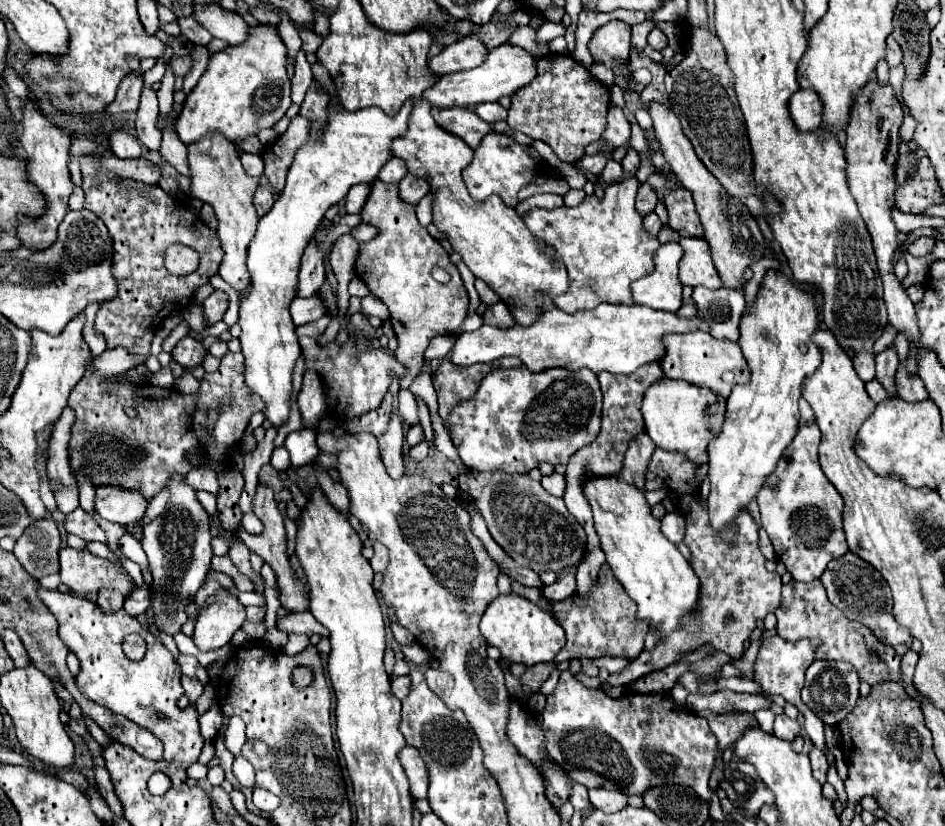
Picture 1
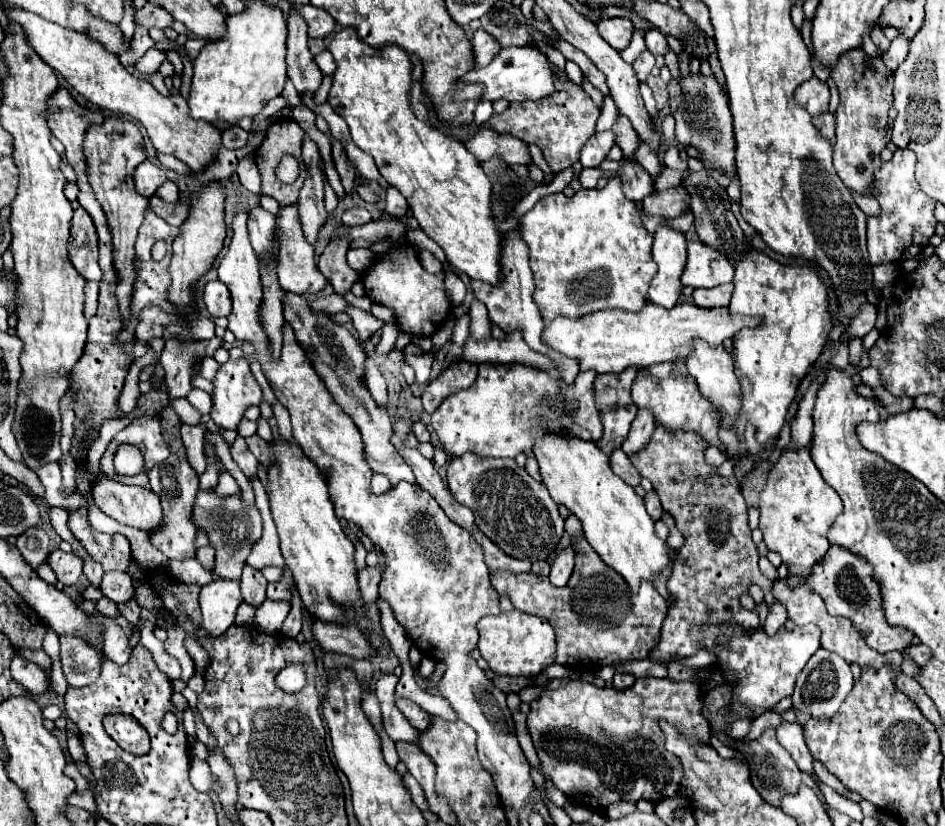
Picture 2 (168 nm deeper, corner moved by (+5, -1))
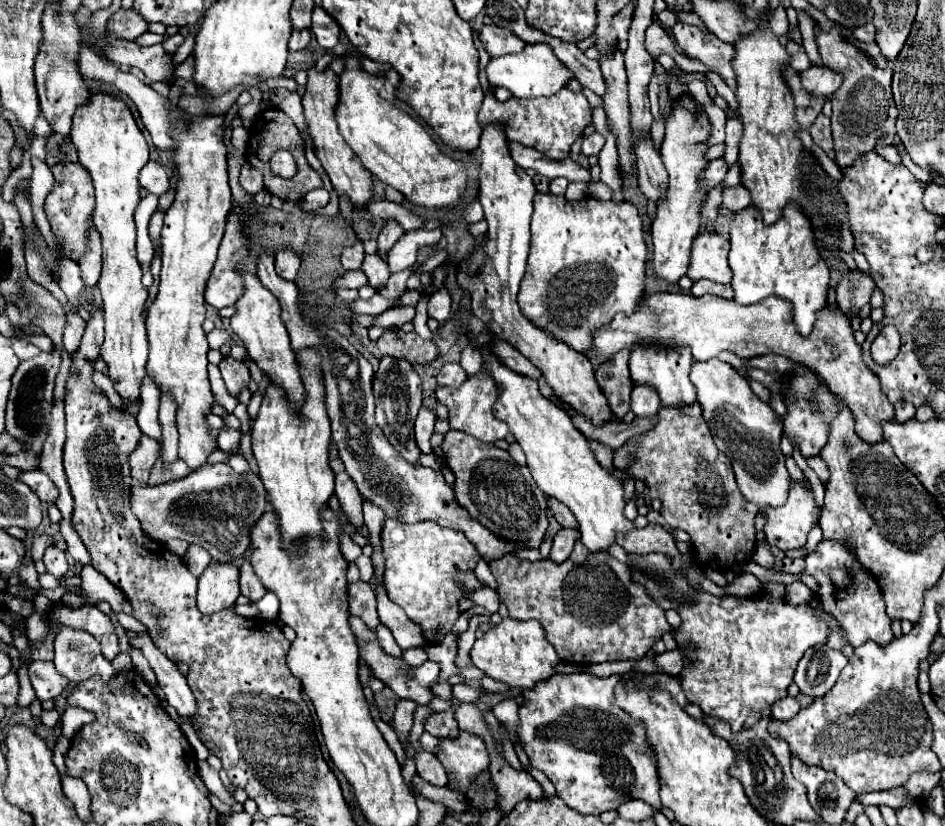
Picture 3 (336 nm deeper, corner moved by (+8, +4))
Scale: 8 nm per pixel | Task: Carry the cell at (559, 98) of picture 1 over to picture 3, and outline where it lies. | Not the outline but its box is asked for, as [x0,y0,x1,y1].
[478,89,592,159]

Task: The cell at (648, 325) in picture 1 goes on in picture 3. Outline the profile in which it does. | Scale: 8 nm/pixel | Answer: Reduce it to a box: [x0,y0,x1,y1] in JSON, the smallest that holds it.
[592,293,894,443]

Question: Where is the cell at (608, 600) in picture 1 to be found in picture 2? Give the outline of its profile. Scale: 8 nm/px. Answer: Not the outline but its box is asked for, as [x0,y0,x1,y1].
[491,536,667,672]

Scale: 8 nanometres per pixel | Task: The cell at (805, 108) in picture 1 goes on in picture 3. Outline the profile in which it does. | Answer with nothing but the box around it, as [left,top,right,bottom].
[800,67,842,97]

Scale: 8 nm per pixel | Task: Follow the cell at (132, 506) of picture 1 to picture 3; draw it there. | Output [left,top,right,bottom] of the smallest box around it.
[130,463,266,563]

